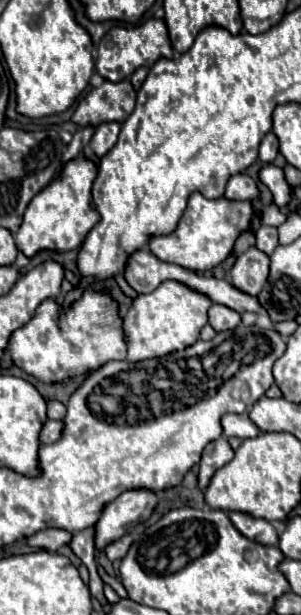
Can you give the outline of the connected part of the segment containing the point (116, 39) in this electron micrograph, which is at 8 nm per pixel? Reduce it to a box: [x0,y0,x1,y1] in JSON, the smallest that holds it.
[95,19,173,81]

